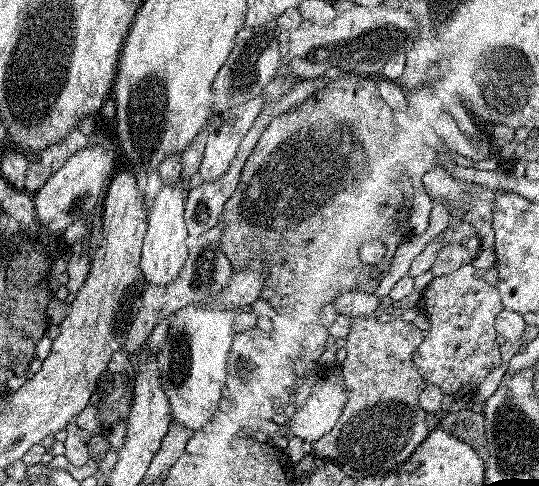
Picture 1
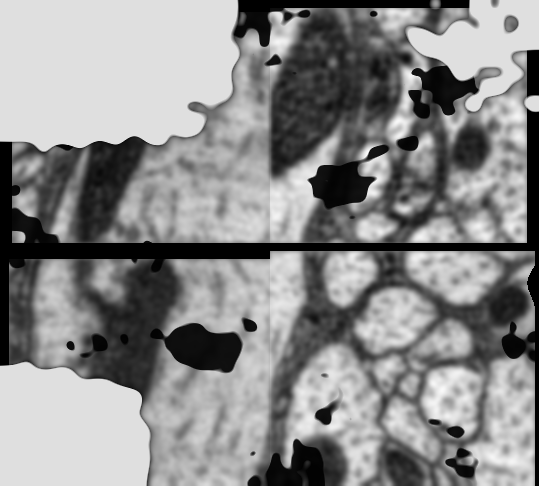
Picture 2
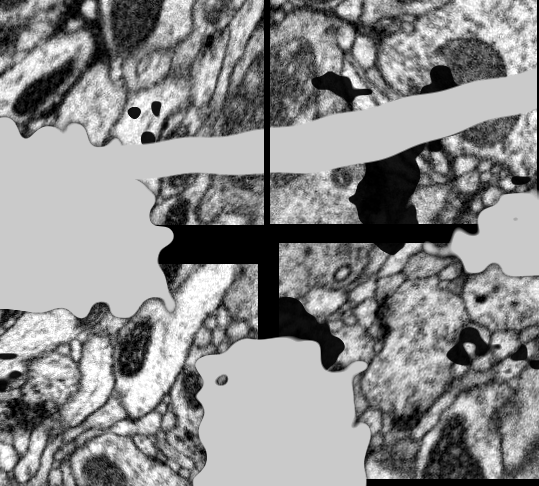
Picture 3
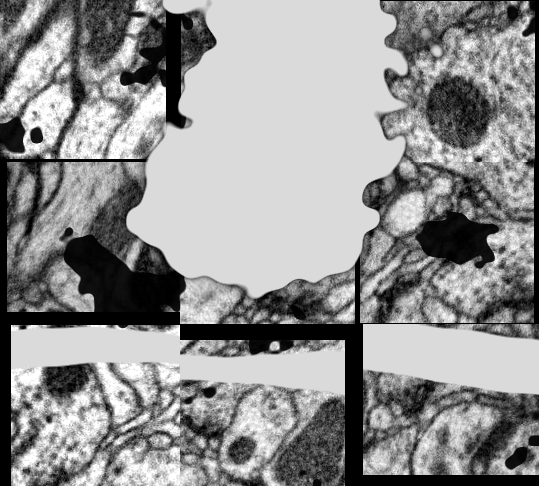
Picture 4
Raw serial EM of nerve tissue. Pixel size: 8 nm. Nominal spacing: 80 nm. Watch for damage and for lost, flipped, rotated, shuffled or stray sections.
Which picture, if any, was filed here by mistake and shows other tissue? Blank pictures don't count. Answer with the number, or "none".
2

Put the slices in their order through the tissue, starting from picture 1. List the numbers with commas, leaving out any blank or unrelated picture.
1, 3, 4

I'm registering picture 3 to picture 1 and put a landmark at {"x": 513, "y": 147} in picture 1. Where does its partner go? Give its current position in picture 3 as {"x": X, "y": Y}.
{"x": 480, "y": 169}

